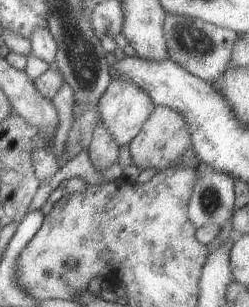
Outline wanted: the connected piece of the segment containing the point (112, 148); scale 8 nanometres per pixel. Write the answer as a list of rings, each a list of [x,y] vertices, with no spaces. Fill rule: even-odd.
[[[100,115],[98,125],[94,127],[94,135],[92,135],[92,143],[89,147],[89,158],[91,165],[95,166],[98,173],[114,163],[119,163],[119,145],[112,135],[106,131]]]

